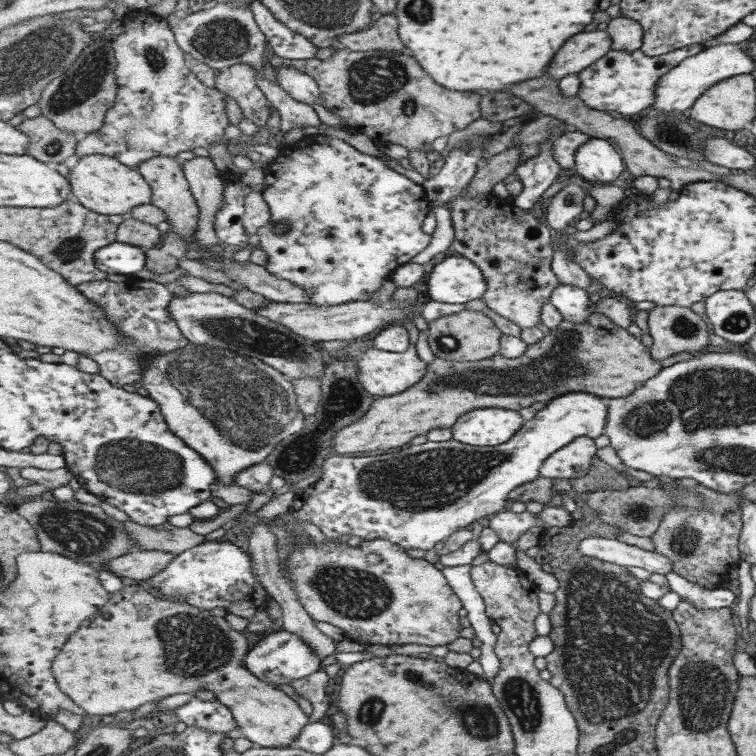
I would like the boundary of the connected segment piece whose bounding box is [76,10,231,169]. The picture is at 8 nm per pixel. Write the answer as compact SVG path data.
M129 10L122 24L125 25L125 34L121 34L121 36L118 36L112 41L118 62L116 68L117 83L119 83L117 104L115 104L111 110L107 110L103 126L101 126L99 132L91 132L82 135L81 142L76 151L76 156L79 160L81 160L82 157L95 154L111 156L116 160L119 160L122 164L137 169L141 164L145 164L149 160L157 159L158 157L170 157L175 159L177 154L181 154L181 152L192 152L195 148L211 148L215 142L227 144L227 141L225 140L225 130L229 128L229 124L231 125L231 120L229 120L229 116L227 116L227 98L229 98L230 95L221 91L221 89L218 89L216 86L210 88L209 86L205 86L205 84L203 84L203 82L189 70L189 65L187 64L187 60L185 60L186 52L180 47L180 44L177 43L173 25L167 20L159 18L146 10Z

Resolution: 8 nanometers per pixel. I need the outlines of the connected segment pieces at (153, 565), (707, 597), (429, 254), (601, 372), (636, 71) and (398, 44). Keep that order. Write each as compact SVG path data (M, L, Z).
M134 550L109 562L106 568L117 577L126 576L144 583L165 570L175 557L172 552Z
M671 571L665 573L664 576L667 579L667 586L677 593L679 598L683 597L700 610L731 607L736 600L735 588L724 588L723 586L718 589L703 588L693 582L687 582L687 579Z
M445 205L433 206L432 212L436 216L437 225L432 233L432 241L429 247L425 249L417 257L413 258L411 264L419 264L430 267L433 264L433 257L441 252L446 253L446 250L452 247L455 240L455 227L452 221L452 211L449 212Z
M593 313L585 324L575 324L564 319L560 328L551 329L551 334L537 344L529 344L527 352L519 358L503 356L499 353L493 358L477 362L454 361L436 357L429 365L425 378L405 392L381 397L360 418L343 427L333 438L333 450L337 455L357 454L401 448L415 436L427 435L435 428L452 428L460 416L480 408L506 408L514 411L529 408L535 402L553 401L571 392L589 392L601 398L624 398L636 391L661 370L659 361L653 361L649 349L639 339L633 337L623 327L618 327L605 313Z
M701 43L691 44L688 47L677 48L677 50L654 57L645 55L639 49L629 52L607 51L603 58L580 72L581 90L578 94L589 107L598 111L611 112L611 110L615 110L623 115L641 113L641 110L645 110L653 104L653 100L656 100L656 92L653 91L655 82L661 76L667 75L668 70L677 66L681 60L693 56L703 49Z
M395 12L380 14L370 28L339 36L339 46L354 51L403 51L405 43L399 34L399 22Z

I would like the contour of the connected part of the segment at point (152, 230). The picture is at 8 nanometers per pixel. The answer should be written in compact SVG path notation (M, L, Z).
M127 217L117 230L119 242L137 245L147 252L161 242L161 235L162 232L157 225L145 223L133 217Z

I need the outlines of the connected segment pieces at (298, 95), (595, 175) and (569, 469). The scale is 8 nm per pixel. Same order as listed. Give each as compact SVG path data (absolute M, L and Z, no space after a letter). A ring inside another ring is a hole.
M281 66L275 68L277 72L277 82L291 95L295 100L313 106L323 105L323 93L319 89L317 81L310 75L291 66Z
M591 138L582 144L576 155L573 175L583 183L594 185L615 180L623 172L621 156L601 138Z
M583 436L549 456L539 473L545 478L581 479L589 474L596 456L595 439Z

